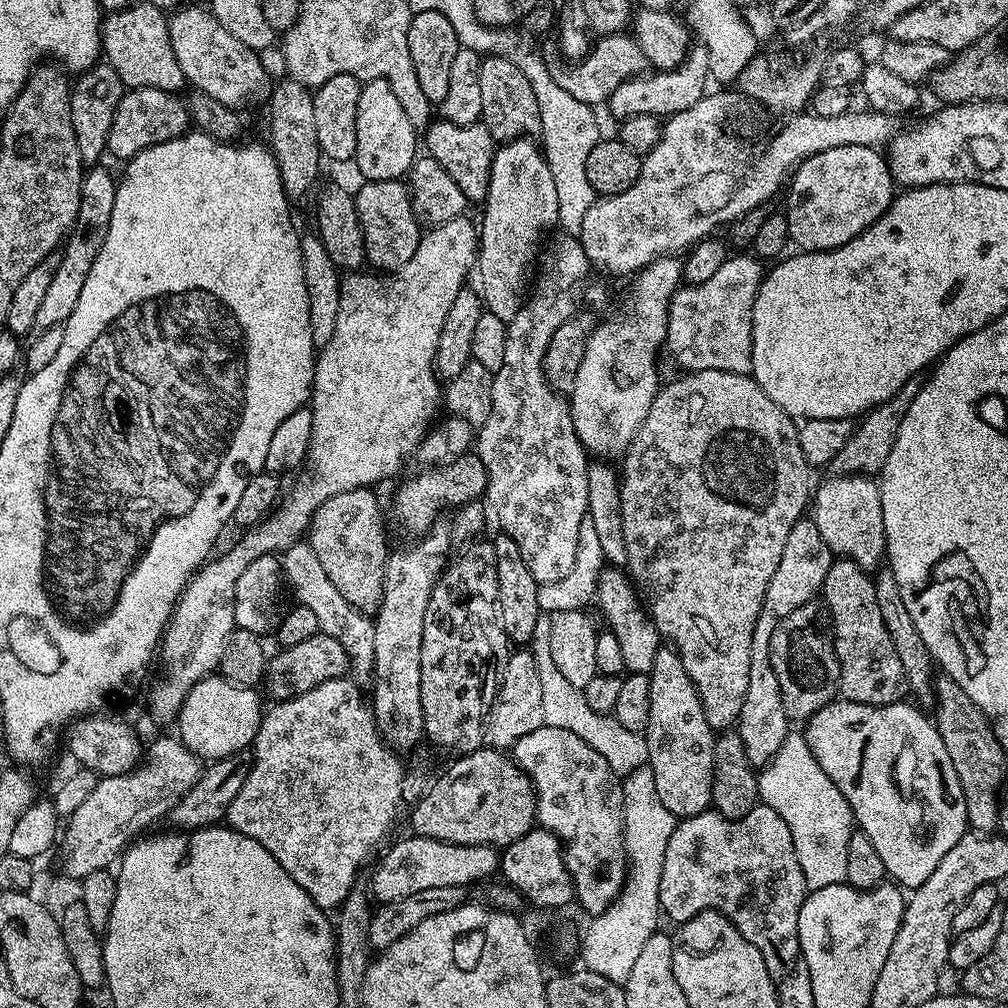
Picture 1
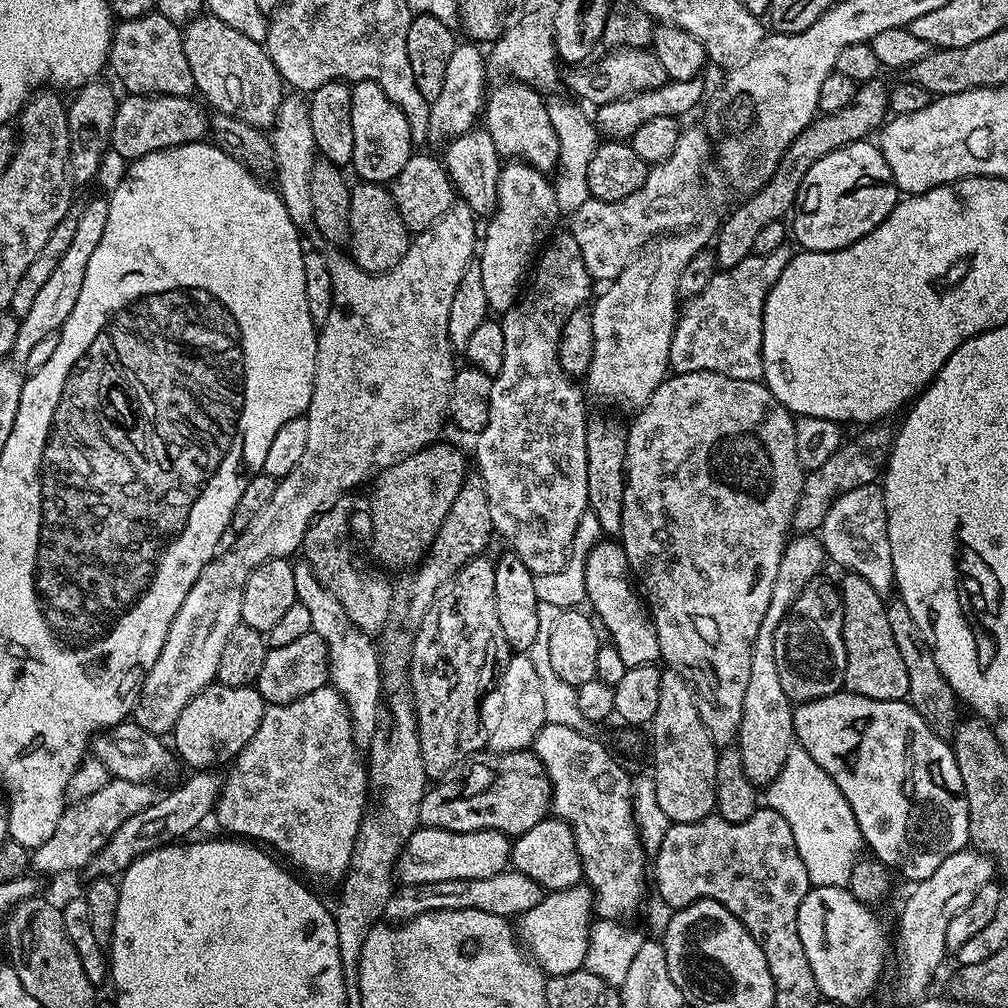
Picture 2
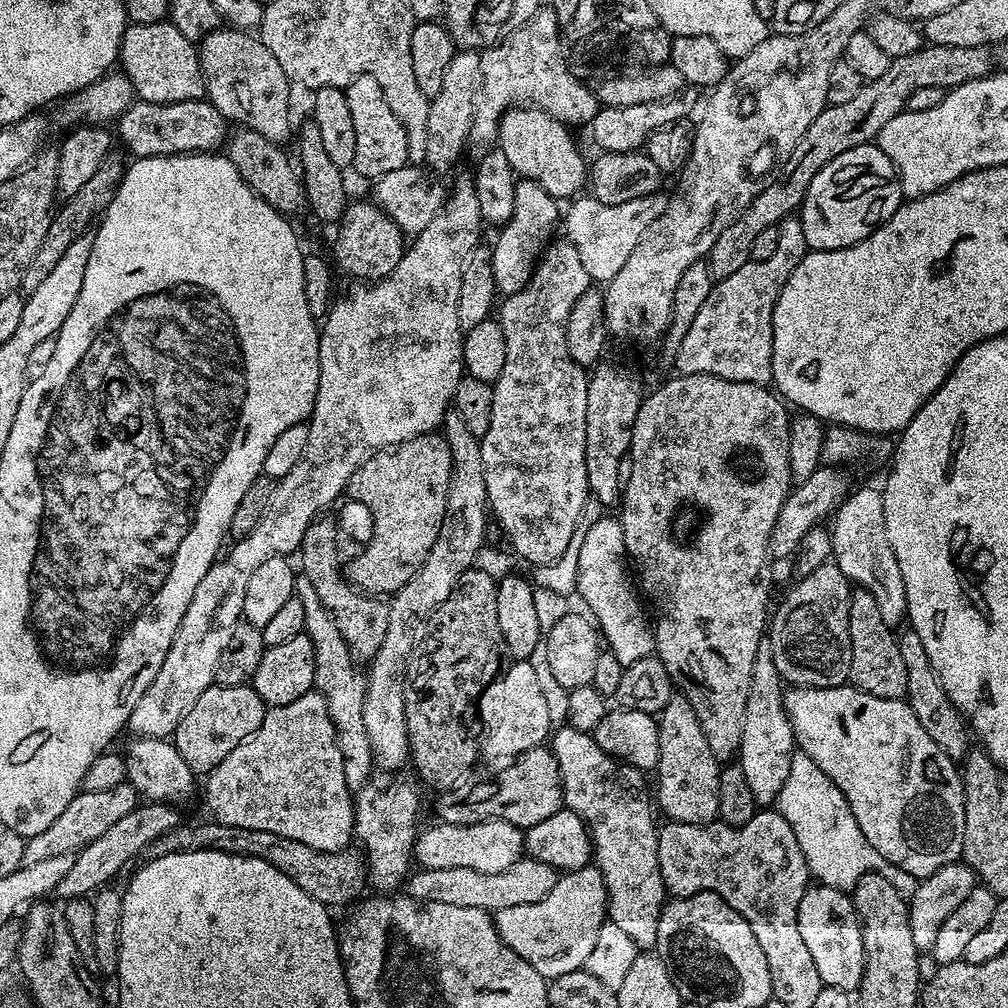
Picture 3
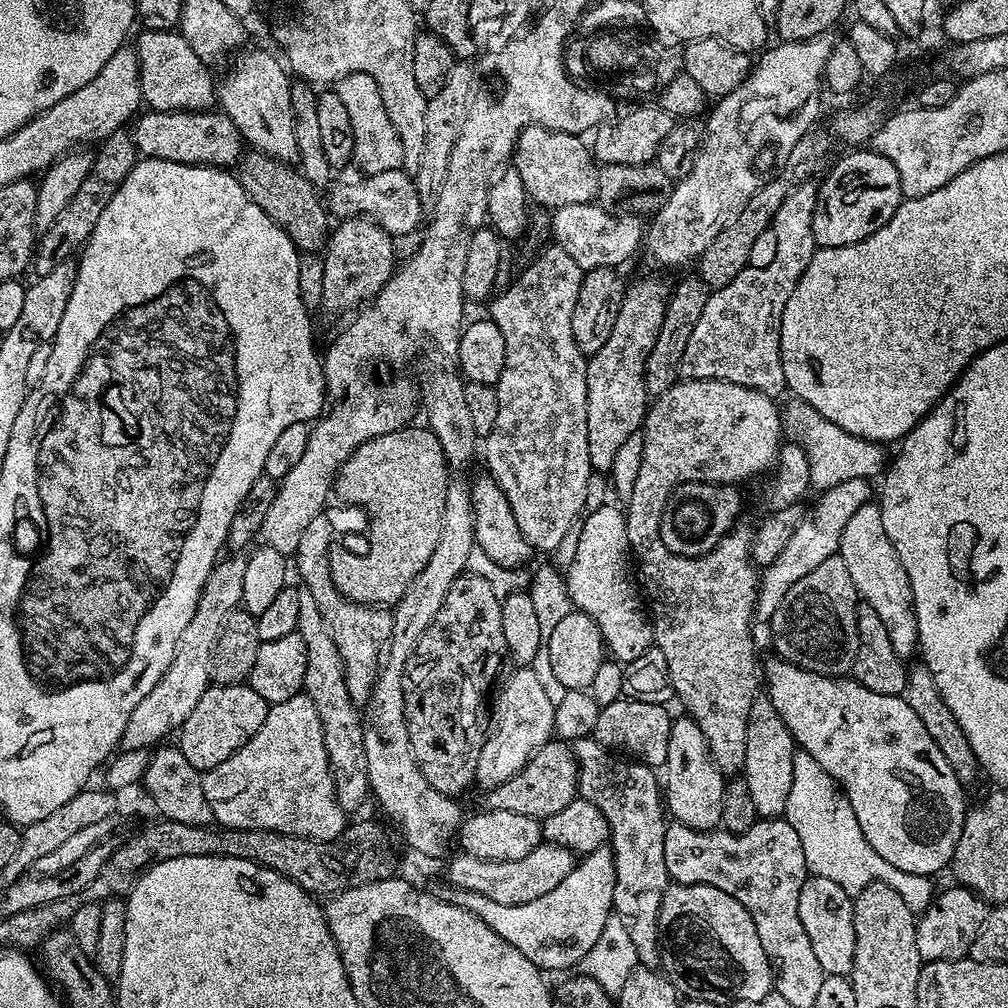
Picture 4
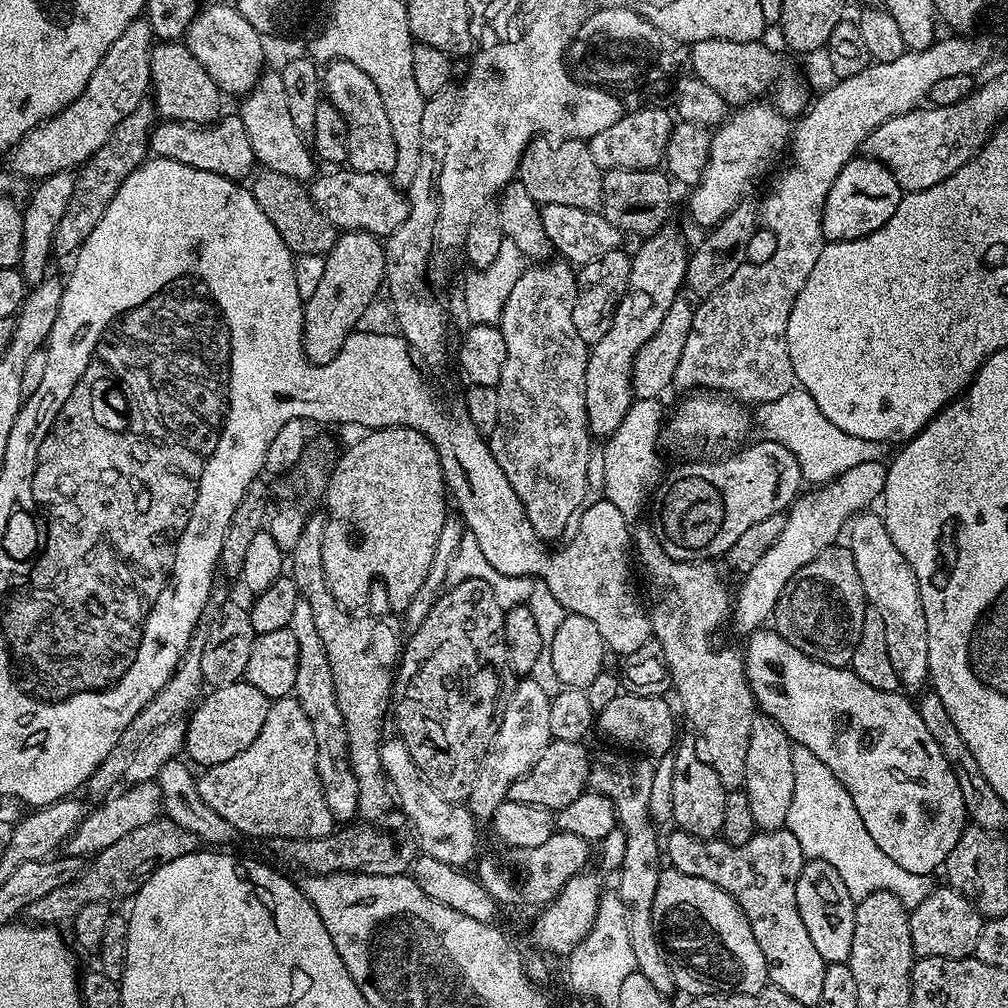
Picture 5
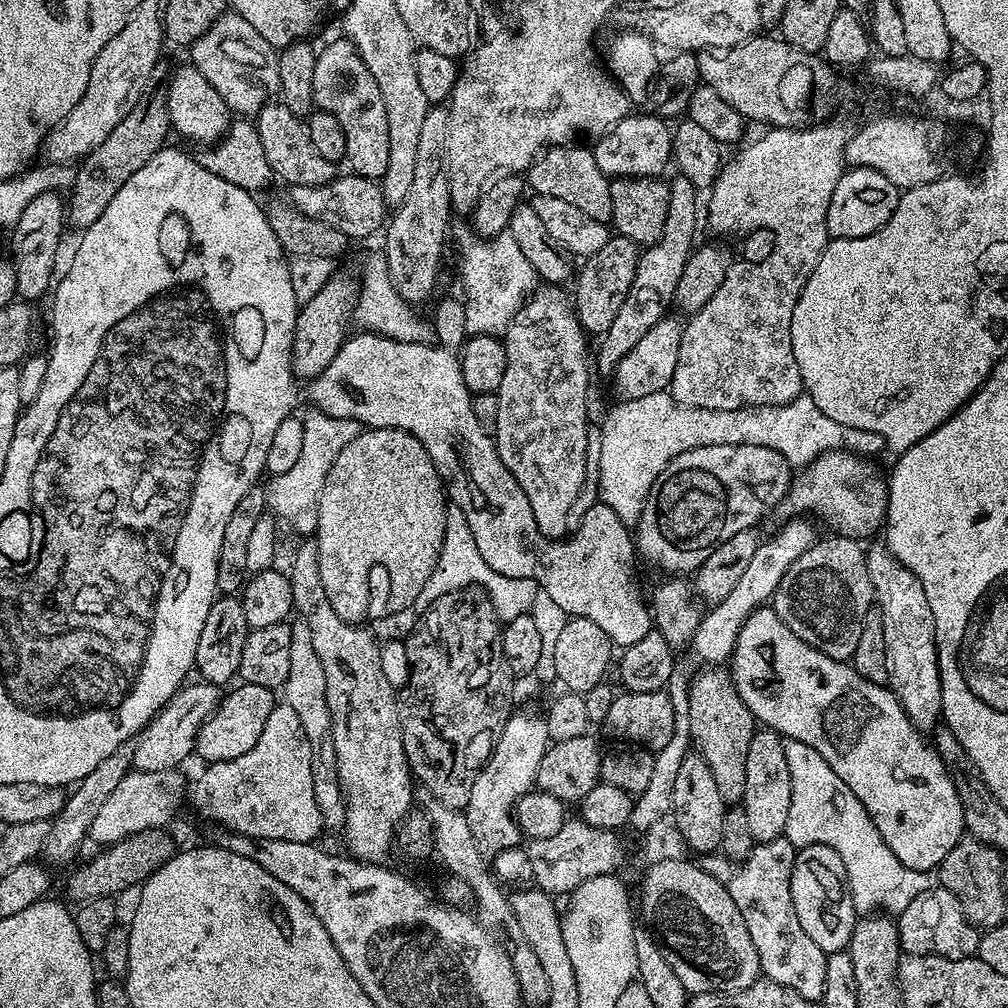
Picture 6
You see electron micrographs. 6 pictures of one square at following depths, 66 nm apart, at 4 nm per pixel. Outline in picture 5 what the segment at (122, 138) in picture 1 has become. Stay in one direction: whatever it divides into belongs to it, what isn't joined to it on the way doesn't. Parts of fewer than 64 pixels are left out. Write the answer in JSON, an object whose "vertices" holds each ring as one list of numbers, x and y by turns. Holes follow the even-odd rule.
{"vertices":[[238,114,221,115,213,124,191,124,161,119,152,129,148,150,153,157,161,160,182,162,186,166,194,166,194,170,218,174,237,182,247,181,257,167,250,138,246,136,246,126]]}

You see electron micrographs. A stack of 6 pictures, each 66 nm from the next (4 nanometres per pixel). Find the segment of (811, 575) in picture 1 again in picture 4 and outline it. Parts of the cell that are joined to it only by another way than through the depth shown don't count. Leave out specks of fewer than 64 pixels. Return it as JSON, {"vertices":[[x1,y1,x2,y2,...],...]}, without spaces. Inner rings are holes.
{"vertices":[[756,695,746,722,746,762,742,779,746,782,746,790,750,790,757,817,783,817,786,798,790,796,790,782,794,782,794,754,797,750,798,745,786,722,782,722,778,710,774,710,768,695]]}

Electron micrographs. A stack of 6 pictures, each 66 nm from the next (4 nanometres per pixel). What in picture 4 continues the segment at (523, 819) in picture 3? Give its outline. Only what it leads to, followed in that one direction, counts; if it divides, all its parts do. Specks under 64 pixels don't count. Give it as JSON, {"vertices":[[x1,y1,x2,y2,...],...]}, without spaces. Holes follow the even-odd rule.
{"vertices":[[553,738,546,742,510,778,508,782,502,782,502,786,491,789,487,793,488,808,494,810,510,810,513,814,526,814,530,818,543,821,550,814,558,814,565,806,570,806,572,800,578,796,578,765,576,757,572,755,569,745,559,738]]}

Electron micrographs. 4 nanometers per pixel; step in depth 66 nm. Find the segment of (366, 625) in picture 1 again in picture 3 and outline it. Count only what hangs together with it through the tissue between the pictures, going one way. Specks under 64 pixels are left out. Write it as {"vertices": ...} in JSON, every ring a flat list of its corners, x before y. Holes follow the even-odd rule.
{"vertices":[[297,575,294,593,306,606,305,633,314,642,314,682,315,691,326,698,326,706,330,710,330,718,334,722,334,730,338,738,338,746,342,750,346,782,349,788,359,790,373,779,374,761,370,750,370,738,366,734,366,721,362,718,362,706,366,702,368,681,363,671,359,672,348,643,336,625,336,619,322,606,322,598,318,598,318,590,310,586,310,578]]}

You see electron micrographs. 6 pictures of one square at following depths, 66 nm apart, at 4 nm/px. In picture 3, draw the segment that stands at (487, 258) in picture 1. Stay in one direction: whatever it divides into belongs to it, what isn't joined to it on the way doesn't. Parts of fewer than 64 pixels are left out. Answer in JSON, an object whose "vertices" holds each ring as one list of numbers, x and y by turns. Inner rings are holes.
{"vertices":[[517,179,514,190,514,214,510,214,507,222,497,231,500,233,496,236,496,244,491,245,494,282,501,297,518,294,518,290,526,286,541,252,553,239,552,227,555,224,557,227,561,216,561,205,550,194,546,194,546,190,538,186,538,182]]}

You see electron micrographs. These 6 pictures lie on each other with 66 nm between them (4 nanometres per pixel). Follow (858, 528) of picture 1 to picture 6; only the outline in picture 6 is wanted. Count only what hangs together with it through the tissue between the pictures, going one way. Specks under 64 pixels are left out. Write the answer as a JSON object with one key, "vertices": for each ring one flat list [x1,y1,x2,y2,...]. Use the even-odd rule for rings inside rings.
{"vertices":[[883,543,876,544,873,546,873,548,869,547,867,549,866,570,870,574,870,582,872,583,872,594,874,597,875,607,879,608,880,613,882,614,882,634,886,634,886,674,888,675,887,687,892,689,892,693,894,693,896,695,896,697,898,698,898,702,902,706,902,710,906,710,906,718,910,718,910,722,913,724,913,726,916,727,917,730,922,734,931,733,933,731,933,729,935,729,937,727,937,725,939,725,941,723,941,720,942,720,942,713,940,711,940,666,941,666,942,656,941,656,941,653,937,652,937,650,936,650,936,639,934,638,934,616,935,616,935,613,934,613,934,608,932,609,931,604,928,602,928,600,930,600,930,594,927,591,925,591,924,583,920,579,918,579,916,577,916,575,914,573,912,573,912,571,910,569,908,569,906,566,902,566,902,562,898,562,896,560,896,556,893,555,892,551,889,550,889,548,887,548]]}

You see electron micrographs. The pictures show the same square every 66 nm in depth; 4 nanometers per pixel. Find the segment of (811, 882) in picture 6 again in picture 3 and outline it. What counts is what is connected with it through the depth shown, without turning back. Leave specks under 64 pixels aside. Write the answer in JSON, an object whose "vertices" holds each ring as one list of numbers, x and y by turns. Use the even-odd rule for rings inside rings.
{"vertices":[[823,886,809,887,798,906,798,930,802,934,802,939,806,941,806,947,810,949,810,954,814,958,814,966,818,966,818,974,825,986,840,988,844,992,859,989,864,973,862,930,860,919,856,917,856,907,852,905,851,895,847,891]]}

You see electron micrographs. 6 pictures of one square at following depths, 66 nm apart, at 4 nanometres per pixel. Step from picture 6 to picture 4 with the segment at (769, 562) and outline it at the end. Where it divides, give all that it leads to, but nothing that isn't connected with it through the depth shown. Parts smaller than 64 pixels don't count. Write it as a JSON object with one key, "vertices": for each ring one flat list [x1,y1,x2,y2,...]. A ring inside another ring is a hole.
{"vertices":[[850,478,846,482,840,482,834,487,823,489,817,496,816,502,801,515,798,526,794,533,786,542,785,548,778,554,774,562,767,564,761,571,756,593,755,619,767,623,778,606,782,604,782,599,786,596,786,591,799,578,805,577,815,567,834,555,840,550,841,536,851,515,858,510,859,506,871,501,874,488,870,486,868,478]]}

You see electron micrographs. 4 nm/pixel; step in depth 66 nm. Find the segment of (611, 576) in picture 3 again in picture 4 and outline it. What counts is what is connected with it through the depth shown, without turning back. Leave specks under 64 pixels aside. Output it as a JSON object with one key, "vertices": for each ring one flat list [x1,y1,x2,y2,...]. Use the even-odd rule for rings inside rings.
{"vertices":[[604,504,590,512,579,525,580,533,579,528,575,533,576,549,568,564,568,576,566,572,568,596,573,609,586,613,598,626,607,651,617,661,627,662,653,647,652,622,637,585,634,580,632,585,628,577,630,553,623,511,612,504]]}

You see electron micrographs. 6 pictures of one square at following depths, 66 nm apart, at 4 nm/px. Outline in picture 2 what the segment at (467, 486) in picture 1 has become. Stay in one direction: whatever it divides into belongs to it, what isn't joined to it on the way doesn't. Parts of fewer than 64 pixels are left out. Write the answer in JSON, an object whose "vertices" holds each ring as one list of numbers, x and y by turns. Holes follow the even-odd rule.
{"vertices":[[443,444,439,445,440,460,436,457,437,449,429,446,403,456,375,477,376,485,372,488,372,552,381,569,419,565,431,548,446,514,450,514,458,490,462,490,464,478,470,472,469,457,467,460,454,445]]}

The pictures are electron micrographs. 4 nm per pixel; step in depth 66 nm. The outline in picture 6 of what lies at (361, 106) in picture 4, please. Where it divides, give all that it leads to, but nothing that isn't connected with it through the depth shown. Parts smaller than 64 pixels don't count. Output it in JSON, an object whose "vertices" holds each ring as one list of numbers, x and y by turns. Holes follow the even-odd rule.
{"vertices":[[339,38,333,44,319,49,314,66,314,105,321,112,334,114,346,134,347,163,352,163,351,171,357,176,365,176,374,181,386,174,386,162,390,162,390,126,386,122,386,102,382,102,382,90,374,82,374,74,366,68,366,62,358,54,351,40]]}

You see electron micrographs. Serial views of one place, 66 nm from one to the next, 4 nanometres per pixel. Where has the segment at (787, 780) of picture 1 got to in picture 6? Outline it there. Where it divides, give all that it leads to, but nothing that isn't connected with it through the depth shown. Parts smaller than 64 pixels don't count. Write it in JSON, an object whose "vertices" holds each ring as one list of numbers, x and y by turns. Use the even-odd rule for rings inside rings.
{"vertices":[[789,739,784,740,784,750,786,766,790,766,790,815,786,818,783,839,789,840,797,850,811,844,830,846,830,850,842,858,842,866,846,866,848,875,848,890,857,913,887,910,898,914,906,910,918,894,937,887,935,871,910,870,894,858,894,850,882,842,878,826,874,826,870,814,866,814,866,806,854,798,854,790,830,770,830,762,826,762,818,750,810,750,806,742]]}

